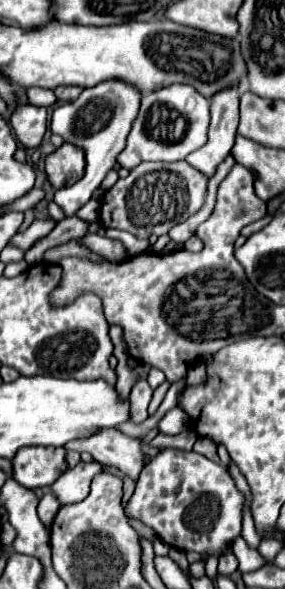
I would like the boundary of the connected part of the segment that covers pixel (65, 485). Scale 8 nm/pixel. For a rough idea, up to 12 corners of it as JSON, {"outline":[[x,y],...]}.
{"outline":[[79,462],[49,490],[61,506],[77,504],[103,468],[99,462]]}

